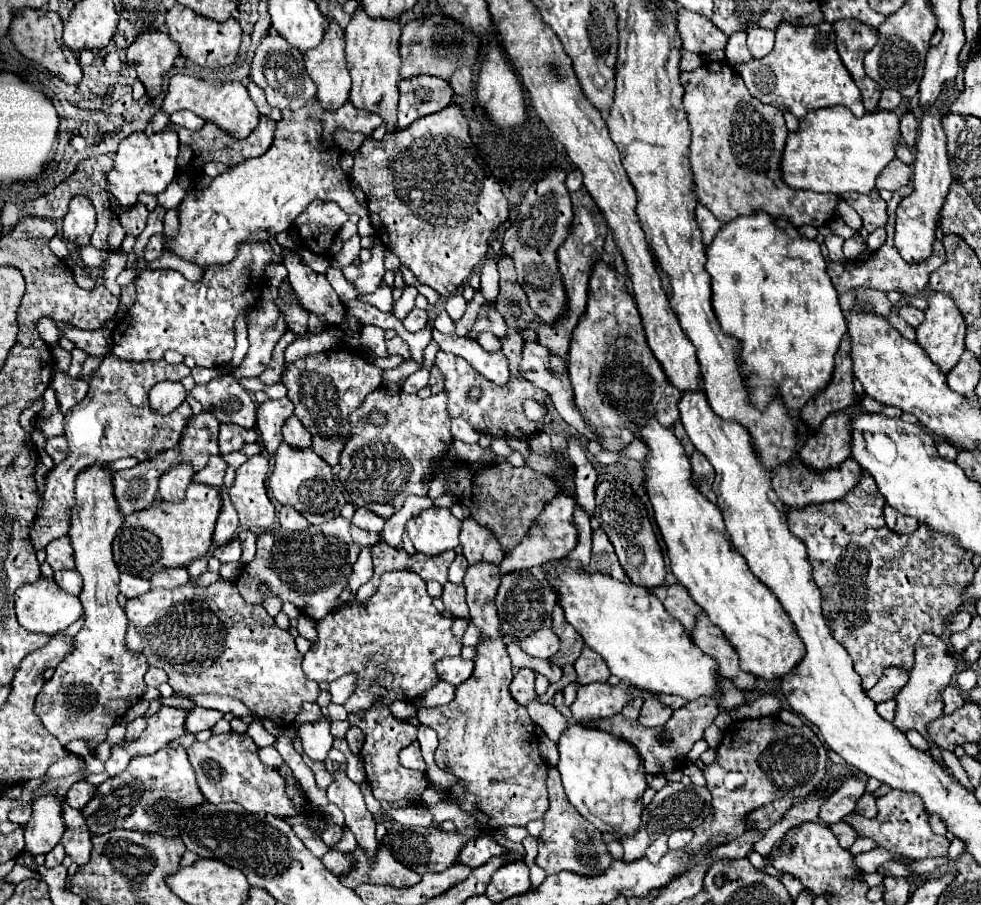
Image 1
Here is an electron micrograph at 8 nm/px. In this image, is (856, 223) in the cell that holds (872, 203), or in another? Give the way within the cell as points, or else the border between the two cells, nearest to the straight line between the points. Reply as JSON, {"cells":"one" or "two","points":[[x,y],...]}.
{"cells":"two","points":[[840,200],[844,200],[844,202],[847,202],[854,210],[856,210],[856,212],[860,215],[860,218],[862,219],[863,227]]}

